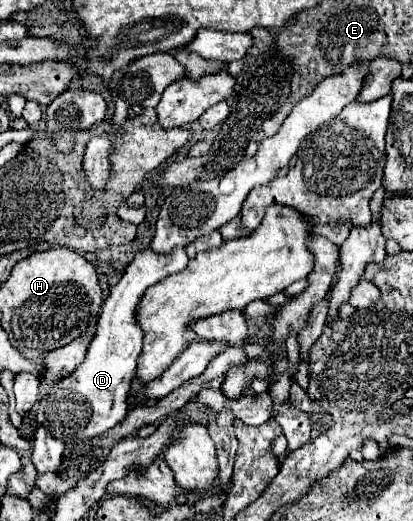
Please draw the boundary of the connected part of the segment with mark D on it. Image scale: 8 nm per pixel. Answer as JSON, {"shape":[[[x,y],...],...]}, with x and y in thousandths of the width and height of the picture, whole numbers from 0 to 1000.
{"shape":[[[344,480],[329,488],[329,495],[310,507],[305,522],[295,526],[295,534],[286,537],[281,549],[271,549],[266,568],[257,572],[257,580],[247,583],[242,595],[242,610],[237,610],[237,633],[228,653],[213,664],[213,679],[203,687],[203,695],[160,726],[150,726],[145,733],[126,737],[126,745],[116,749],[116,756],[97,768],[97,783],[92,783],[92,814],[111,821],[111,829],[131,833],[136,821],[126,818],[208,818],[208,841],[228,841],[252,833],[257,825],[266,825],[271,818],[281,818],[286,810],[295,810],[305,802],[310,791],[310,760],[315,760],[315,733],[324,729],[324,714],[329,714],[329,691],[344,676],[344,633],[329,622],[329,580],[334,572],[349,564],[349,557],[387,537],[397,537],[412,526],[441,522],[455,511],[460,495],[450,488],[450,480],[421,480],[416,488],[407,488],[407,495],[387,491],[387,488],[368,488],[368,480]]]}

